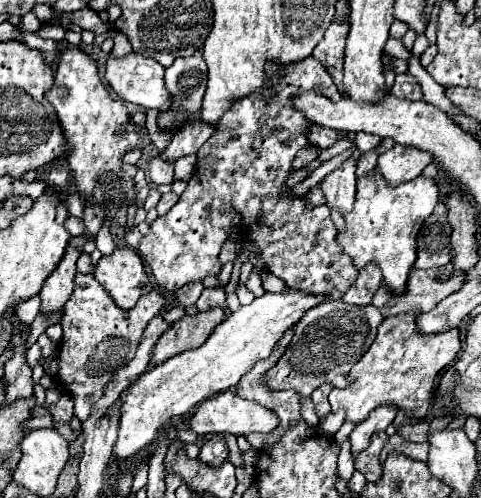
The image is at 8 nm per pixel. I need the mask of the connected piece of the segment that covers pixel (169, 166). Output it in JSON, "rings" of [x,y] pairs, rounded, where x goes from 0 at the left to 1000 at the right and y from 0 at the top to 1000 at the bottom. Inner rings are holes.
{"rings":[[[335,315],[314,319],[310,327],[310,363],[318,371],[347,371],[360,367],[360,327]]]}

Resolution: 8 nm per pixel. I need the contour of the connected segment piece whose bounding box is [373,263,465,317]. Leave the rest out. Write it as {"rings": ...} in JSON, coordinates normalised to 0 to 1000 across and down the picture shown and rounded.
{"rings":[[[929,528],[925,536],[909,536],[896,544],[875,544],[875,540],[854,540],[854,552],[846,556],[846,584],[838,584],[838,592],[813,592],[813,584],[805,584],[805,572],[792,568],[788,584],[775,592],[775,612],[800,633],[825,633],[825,629],[871,629],[871,624],[896,624],[913,604],[921,604],[925,596],[933,596],[938,588],[954,584],[967,568],[967,552],[958,544],[946,544],[946,536],[938,536],[938,528]]]}

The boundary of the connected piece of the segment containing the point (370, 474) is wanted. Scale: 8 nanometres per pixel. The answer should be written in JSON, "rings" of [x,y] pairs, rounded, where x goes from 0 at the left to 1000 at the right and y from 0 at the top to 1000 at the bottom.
{"rings":[[[784,865],[784,873],[771,878],[771,898],[763,898],[763,906],[755,906],[755,914],[738,914],[734,918],[738,942],[751,946],[763,966],[792,962],[796,938],[792,938],[792,926],[788,926],[788,910],[792,910],[800,886],[805,886],[805,869],[800,865]]]}

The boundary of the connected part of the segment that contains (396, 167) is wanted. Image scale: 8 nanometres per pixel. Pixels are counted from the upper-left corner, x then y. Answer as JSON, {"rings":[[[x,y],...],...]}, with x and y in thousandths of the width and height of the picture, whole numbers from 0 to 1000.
{"rings":[[[821,287],[809,303],[788,311],[784,323],[784,343],[796,347],[800,363],[809,371],[830,371],[842,363],[854,363],[875,351],[875,343],[896,327],[896,311],[884,303],[867,303],[854,295],[838,295]]]}

